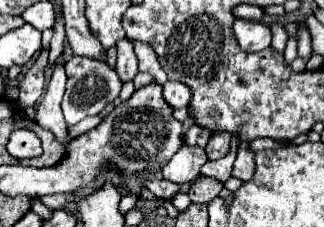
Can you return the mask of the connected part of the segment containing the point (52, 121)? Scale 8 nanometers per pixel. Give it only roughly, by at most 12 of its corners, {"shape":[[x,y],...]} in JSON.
{"shape":[[56,66],[36,122],[66,142],[68,126],[60,110],[64,68]]}

